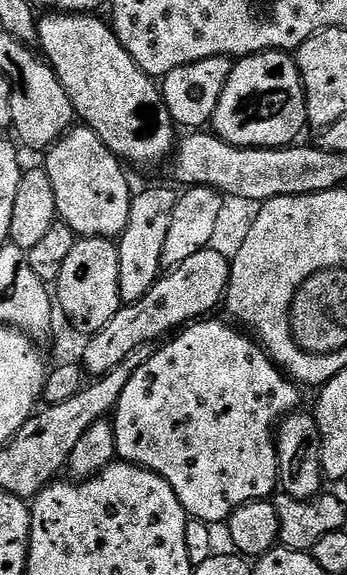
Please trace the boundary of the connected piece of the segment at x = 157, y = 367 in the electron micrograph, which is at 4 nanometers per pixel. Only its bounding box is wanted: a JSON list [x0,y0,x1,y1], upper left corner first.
[111,318,301,526]

